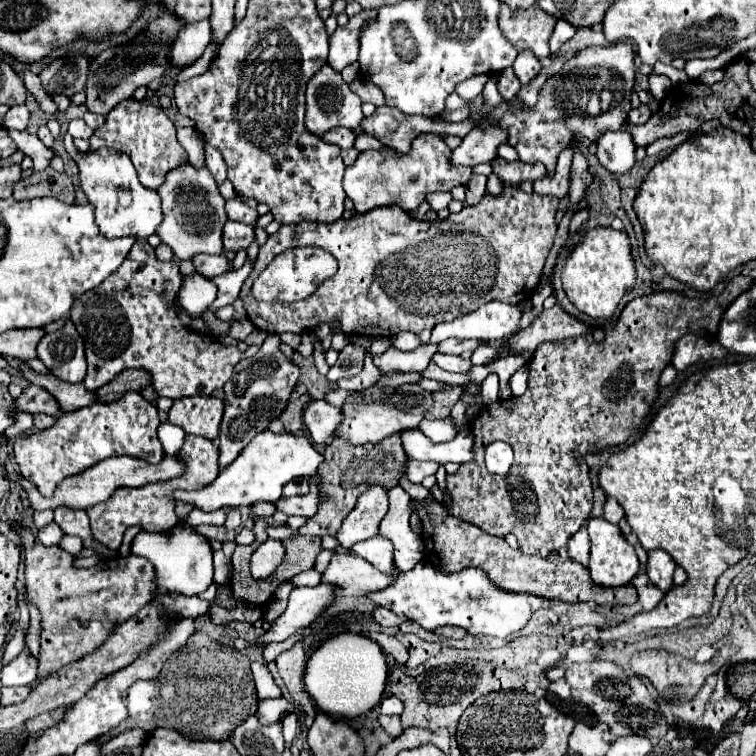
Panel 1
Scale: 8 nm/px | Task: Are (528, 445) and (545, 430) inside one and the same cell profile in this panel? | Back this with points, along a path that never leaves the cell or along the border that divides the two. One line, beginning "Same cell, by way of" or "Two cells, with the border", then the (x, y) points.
Same cell, by way of (535, 435)

